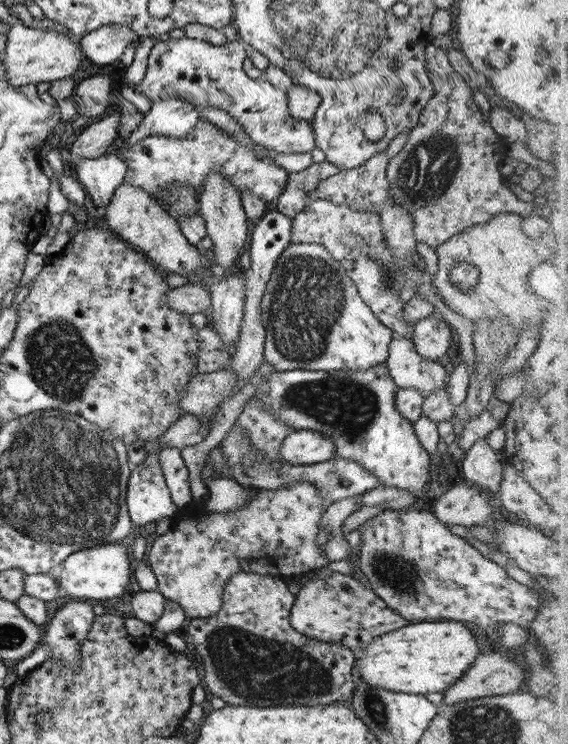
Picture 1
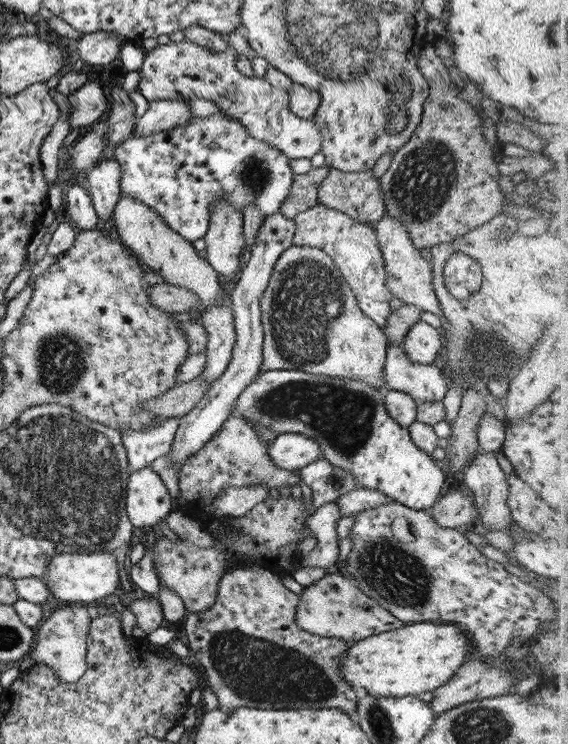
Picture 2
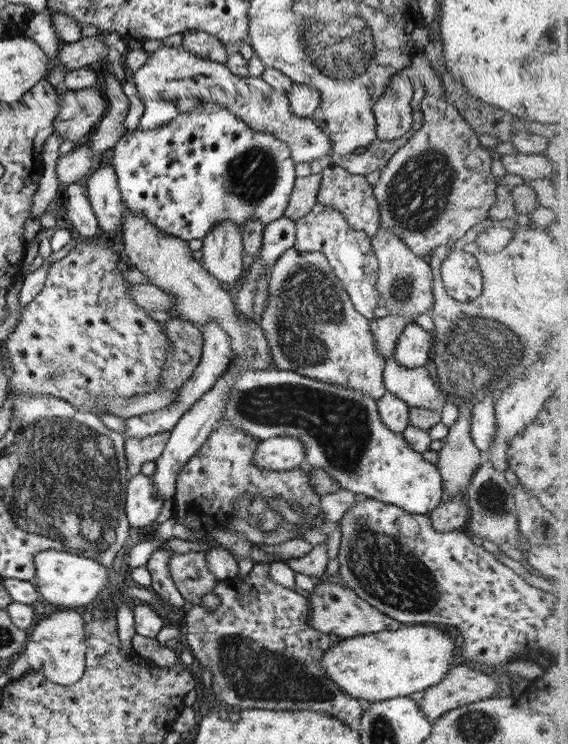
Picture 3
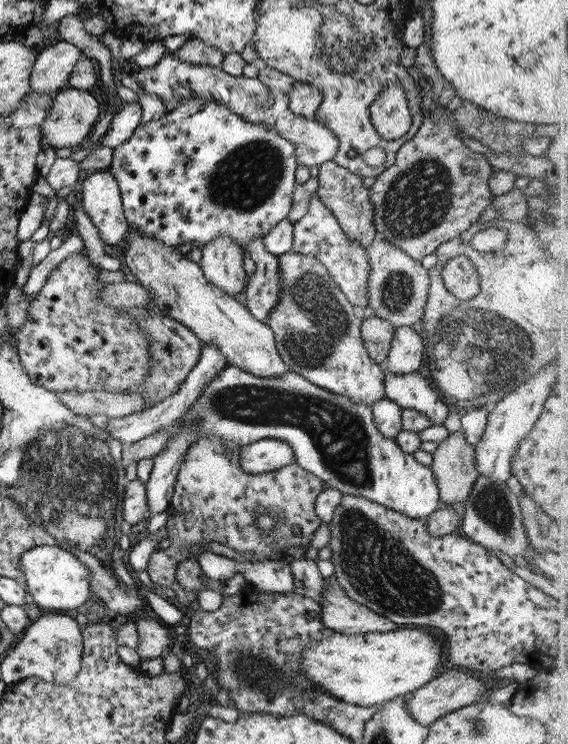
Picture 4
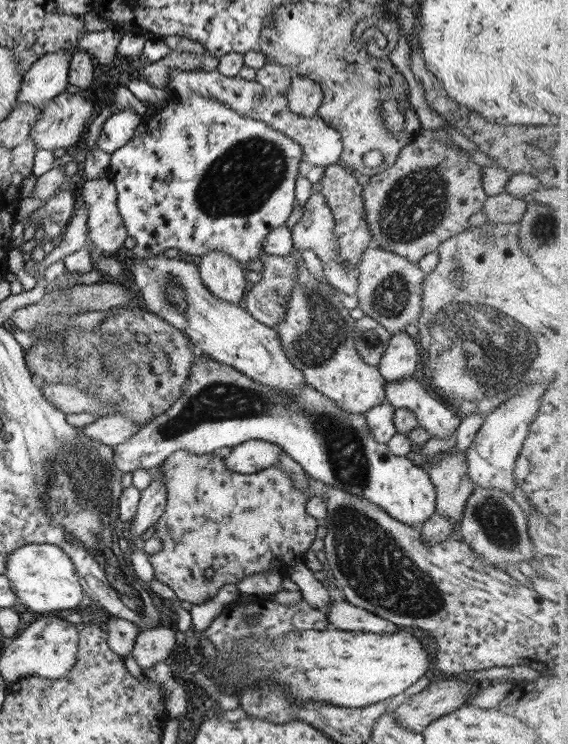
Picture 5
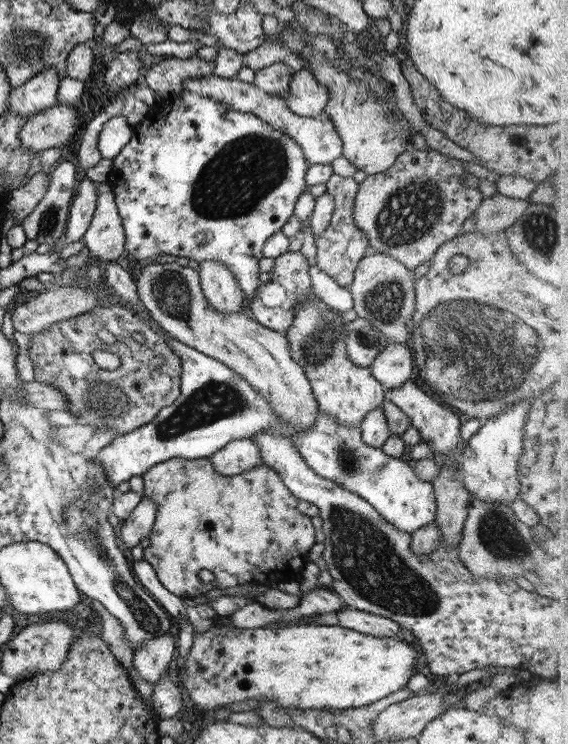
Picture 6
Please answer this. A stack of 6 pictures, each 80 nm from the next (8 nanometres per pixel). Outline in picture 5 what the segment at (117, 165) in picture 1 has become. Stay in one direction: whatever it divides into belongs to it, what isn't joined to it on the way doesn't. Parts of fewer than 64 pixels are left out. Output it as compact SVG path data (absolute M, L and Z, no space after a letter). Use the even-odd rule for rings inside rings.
M106 177L85 179L81 184L81 198L87 207L87 238L97 252L110 256L123 246L126 234L121 216L118 214L115 188Z

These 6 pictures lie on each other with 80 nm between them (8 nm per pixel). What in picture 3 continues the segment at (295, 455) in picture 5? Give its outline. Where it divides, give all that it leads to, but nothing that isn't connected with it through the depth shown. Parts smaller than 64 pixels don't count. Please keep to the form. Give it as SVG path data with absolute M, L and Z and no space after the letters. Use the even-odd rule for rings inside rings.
M269 369L264 371L251 371L238 372L238 379L234 380L232 386L230 386L228 398L223 399L225 403L225 412L222 412L222 418L220 422L227 423L228 425L240 428L242 432L249 433L252 438L252 442L258 442L274 436L292 436L294 439L300 440L306 448L306 455L303 462L303 467L307 470L323 470L325 476L333 478L338 482L341 489L345 489L349 492L354 492L358 495L363 495L365 498L375 499L385 504L392 504L406 510L408 513L414 515L427 515L430 510L433 510L443 499L443 490L441 486L441 478L437 468L434 464L425 461L421 457L421 453L415 452L406 445L405 439L400 432L391 432L379 418L379 413L376 409L376 400L371 395L363 394L361 391L356 391L347 387L339 386L338 384L321 382L320 380L310 379L306 376L301 376L296 372Z

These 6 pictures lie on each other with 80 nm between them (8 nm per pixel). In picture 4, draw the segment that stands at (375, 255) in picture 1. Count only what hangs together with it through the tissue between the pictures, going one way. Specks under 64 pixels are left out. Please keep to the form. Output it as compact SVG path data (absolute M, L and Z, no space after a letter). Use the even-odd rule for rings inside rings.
M316 194L309 197L307 213L292 224L292 252L313 256L323 264L323 268L331 275L339 290L345 295L349 304L360 311L368 306L367 279L369 262L365 249L357 241L350 241L343 234L339 224L331 212L321 204Z

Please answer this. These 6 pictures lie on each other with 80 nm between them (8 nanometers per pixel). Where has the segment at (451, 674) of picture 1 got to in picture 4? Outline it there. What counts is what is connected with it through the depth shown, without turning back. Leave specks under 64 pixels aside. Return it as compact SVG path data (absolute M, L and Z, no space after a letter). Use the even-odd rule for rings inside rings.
M425 629L339 634L308 642L299 658L301 674L343 704L373 708L382 702L413 693L438 676L442 644Z

